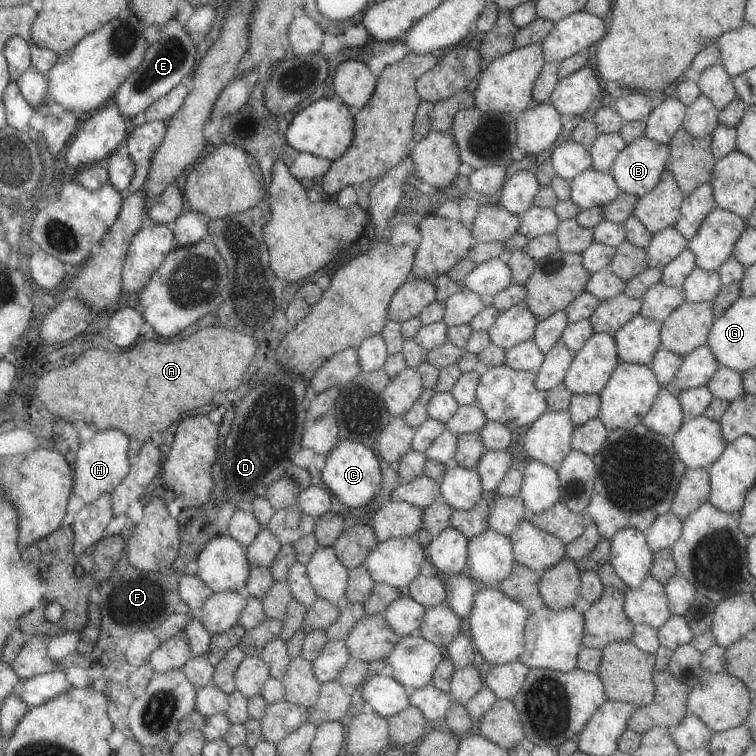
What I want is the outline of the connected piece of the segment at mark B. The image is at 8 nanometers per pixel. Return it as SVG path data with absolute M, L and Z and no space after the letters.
M641 136L621 149L608 173L621 192L640 197L659 182L667 157L667 145Z

